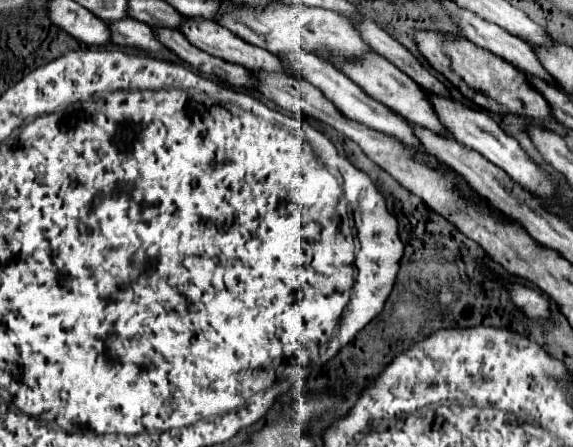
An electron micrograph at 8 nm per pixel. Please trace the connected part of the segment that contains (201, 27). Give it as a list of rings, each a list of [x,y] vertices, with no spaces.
[[[185,18],[179,30],[189,38],[191,44],[221,60],[241,64],[249,70],[263,68],[267,72],[287,72],[275,54],[261,50],[259,46],[251,46],[249,42],[243,42],[237,34],[231,34],[231,30],[219,26],[213,20]]]

